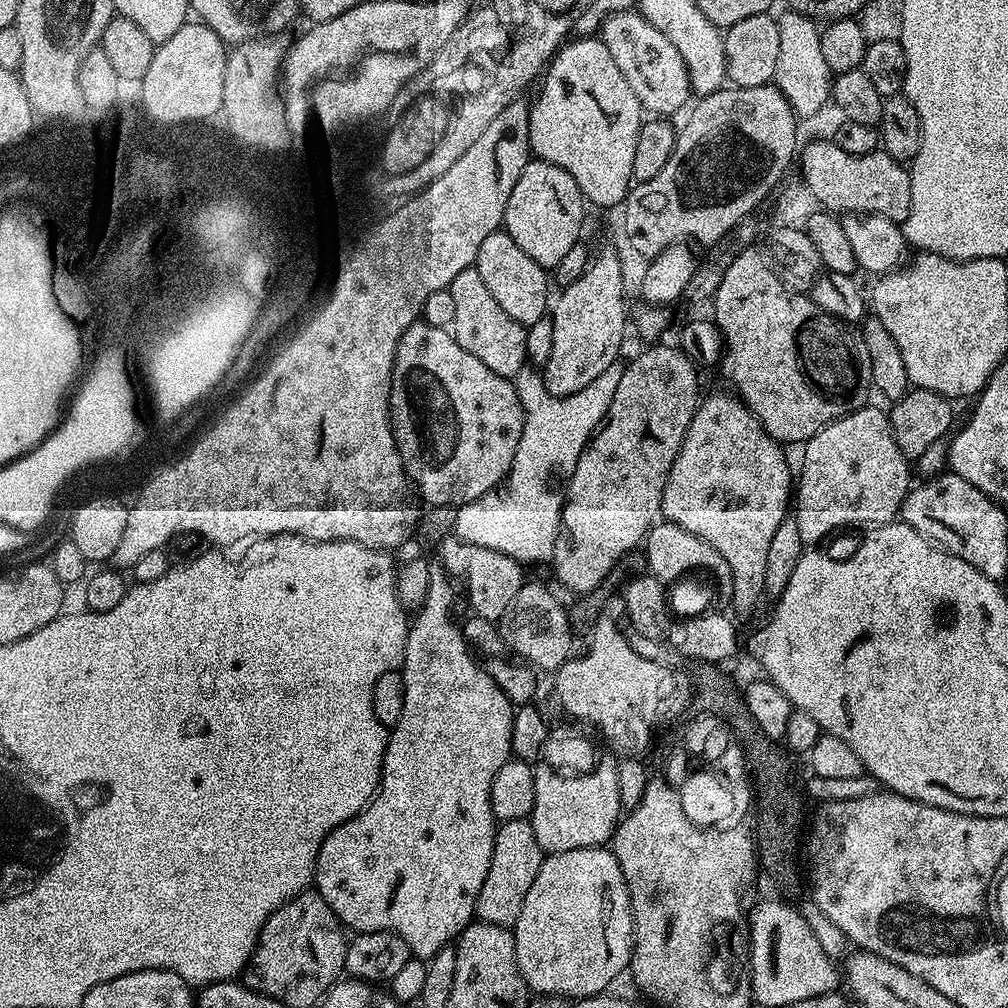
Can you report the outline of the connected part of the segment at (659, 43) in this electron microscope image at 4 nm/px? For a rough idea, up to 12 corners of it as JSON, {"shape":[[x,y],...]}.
{"shape":[[639,11],[610,14],[599,40],[652,116],[692,96],[682,54]]}

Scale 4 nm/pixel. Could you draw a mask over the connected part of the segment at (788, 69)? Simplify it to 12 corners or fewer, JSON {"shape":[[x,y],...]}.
{"shape":[[778,16],[774,83],[800,118],[830,104],[817,21]]}

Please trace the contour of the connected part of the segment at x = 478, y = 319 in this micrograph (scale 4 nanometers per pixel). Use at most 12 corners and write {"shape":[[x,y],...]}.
{"shape":[[475,266],[447,287],[452,337],[494,374],[528,359],[526,328]]}

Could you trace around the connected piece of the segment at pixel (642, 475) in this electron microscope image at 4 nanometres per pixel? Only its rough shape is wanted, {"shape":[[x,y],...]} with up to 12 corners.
{"shape":[[664,342],[627,361],[567,481],[557,578],[597,588],[657,523],[702,399]]}

